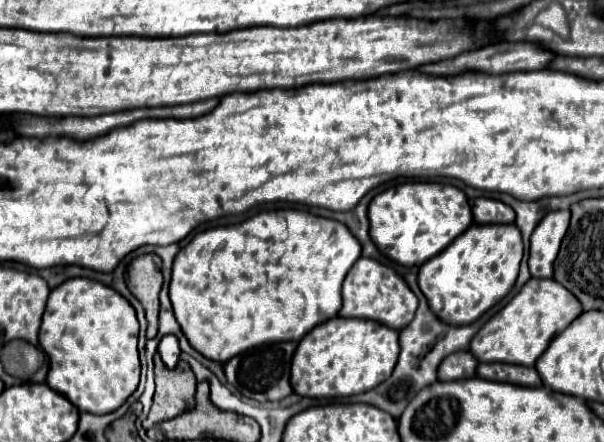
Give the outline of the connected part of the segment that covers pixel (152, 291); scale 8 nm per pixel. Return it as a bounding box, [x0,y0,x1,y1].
[126,253,162,337]

